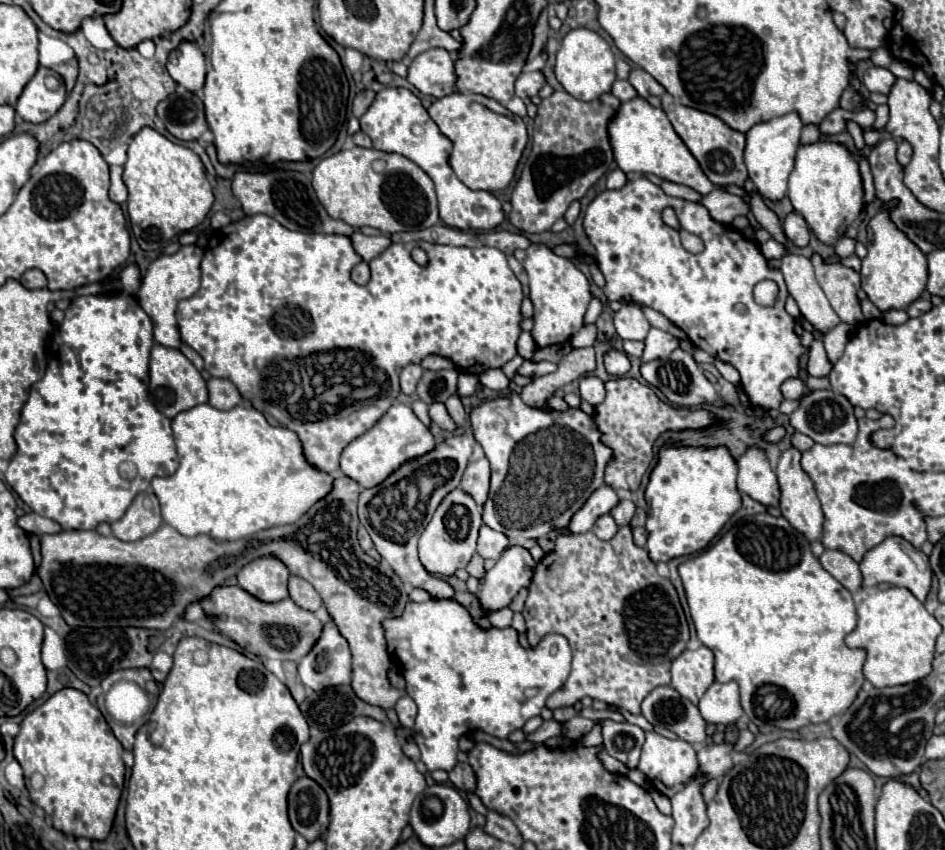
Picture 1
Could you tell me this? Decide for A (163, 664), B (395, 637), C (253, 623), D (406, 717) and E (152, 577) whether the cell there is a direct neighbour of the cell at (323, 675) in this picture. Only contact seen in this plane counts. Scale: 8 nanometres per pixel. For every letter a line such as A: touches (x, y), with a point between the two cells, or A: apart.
A: apart
B: apart
C: touches (314, 646)
D: apart
E: touches (347, 646)

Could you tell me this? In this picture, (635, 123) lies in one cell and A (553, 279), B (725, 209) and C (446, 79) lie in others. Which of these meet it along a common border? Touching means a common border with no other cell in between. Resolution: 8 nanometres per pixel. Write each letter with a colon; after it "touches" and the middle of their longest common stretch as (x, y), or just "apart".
A: apart
B: touches (709, 191)
C: apart

